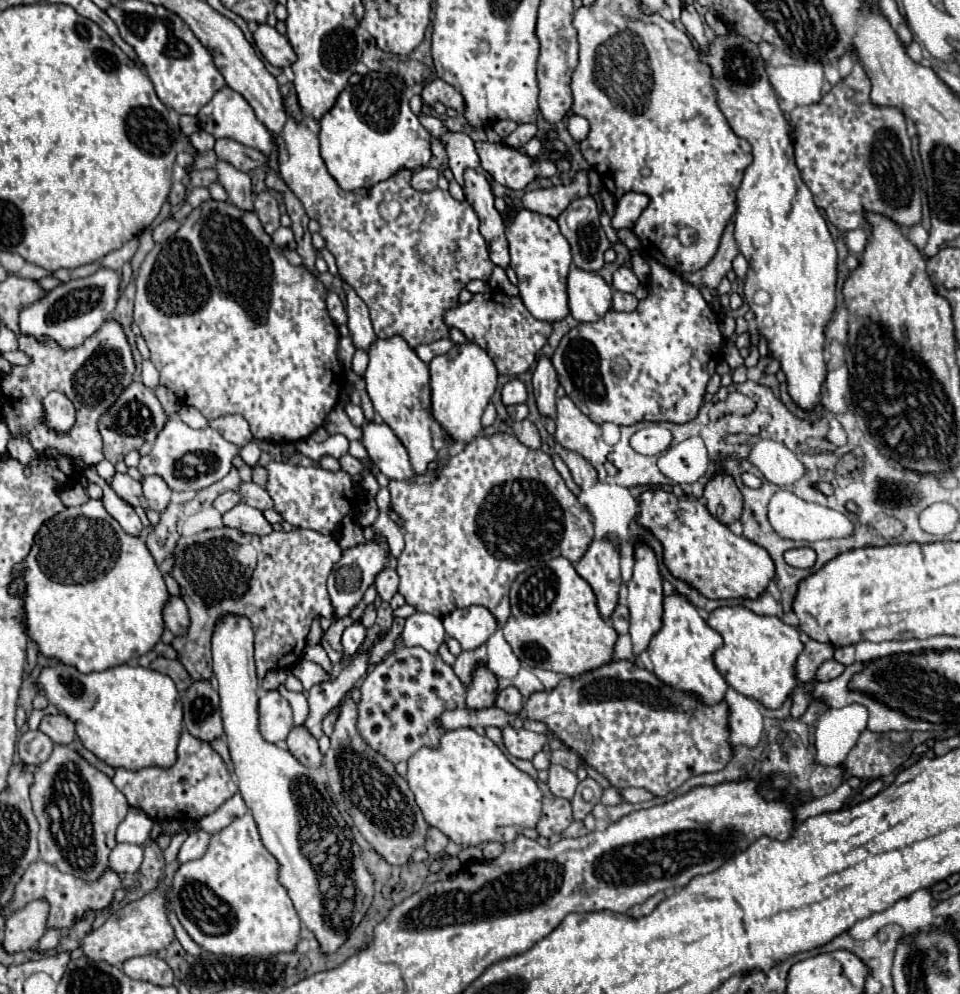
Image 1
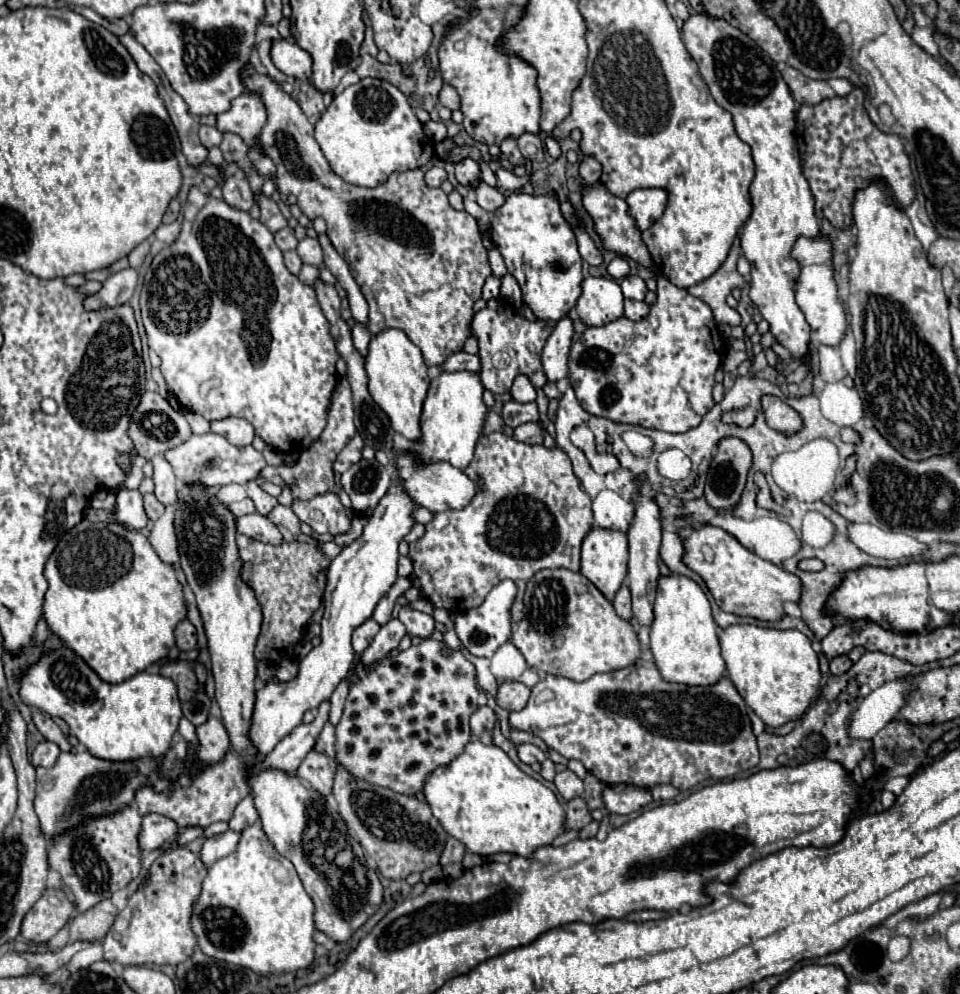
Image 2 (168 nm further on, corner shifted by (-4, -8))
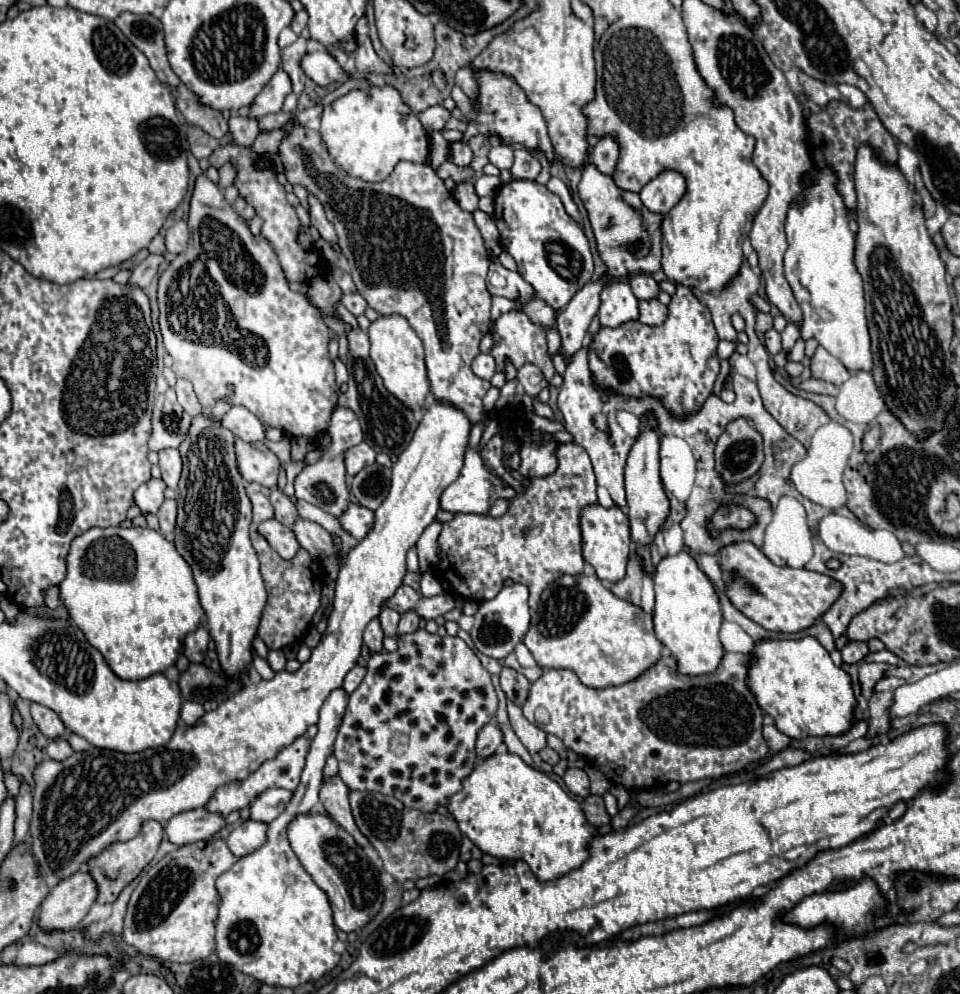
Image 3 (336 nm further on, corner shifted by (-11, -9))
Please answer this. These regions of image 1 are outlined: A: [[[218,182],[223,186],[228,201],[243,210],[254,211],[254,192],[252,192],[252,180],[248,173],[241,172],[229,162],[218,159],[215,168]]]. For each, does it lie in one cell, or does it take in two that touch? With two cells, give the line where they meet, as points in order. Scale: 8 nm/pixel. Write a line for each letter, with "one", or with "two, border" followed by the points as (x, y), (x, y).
A: one

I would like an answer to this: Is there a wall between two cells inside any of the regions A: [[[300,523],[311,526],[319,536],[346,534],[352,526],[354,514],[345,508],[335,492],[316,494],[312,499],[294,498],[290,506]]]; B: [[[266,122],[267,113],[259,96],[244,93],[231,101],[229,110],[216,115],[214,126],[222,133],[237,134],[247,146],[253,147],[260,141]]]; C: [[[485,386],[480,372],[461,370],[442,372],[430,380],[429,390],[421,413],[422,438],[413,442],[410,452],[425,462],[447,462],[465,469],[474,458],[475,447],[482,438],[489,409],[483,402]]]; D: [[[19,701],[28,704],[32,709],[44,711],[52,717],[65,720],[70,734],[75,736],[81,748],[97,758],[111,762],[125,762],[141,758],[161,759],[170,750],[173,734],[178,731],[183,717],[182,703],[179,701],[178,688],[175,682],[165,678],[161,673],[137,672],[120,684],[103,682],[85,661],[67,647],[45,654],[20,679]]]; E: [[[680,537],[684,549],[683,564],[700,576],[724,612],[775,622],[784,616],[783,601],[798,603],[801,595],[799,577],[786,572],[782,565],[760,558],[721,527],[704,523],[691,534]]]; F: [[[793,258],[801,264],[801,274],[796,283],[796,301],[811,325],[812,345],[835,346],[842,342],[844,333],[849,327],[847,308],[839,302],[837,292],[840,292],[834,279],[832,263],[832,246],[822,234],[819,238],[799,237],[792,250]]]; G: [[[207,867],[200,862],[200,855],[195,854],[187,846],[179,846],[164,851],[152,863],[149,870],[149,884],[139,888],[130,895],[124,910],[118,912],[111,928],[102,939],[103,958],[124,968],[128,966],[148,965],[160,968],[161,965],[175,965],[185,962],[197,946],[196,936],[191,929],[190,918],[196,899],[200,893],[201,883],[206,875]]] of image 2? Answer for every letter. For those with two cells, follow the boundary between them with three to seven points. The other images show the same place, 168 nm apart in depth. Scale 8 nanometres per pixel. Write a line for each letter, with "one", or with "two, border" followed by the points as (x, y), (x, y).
A: one
B: one
C: one
D: one
E: one
F: one
G: one

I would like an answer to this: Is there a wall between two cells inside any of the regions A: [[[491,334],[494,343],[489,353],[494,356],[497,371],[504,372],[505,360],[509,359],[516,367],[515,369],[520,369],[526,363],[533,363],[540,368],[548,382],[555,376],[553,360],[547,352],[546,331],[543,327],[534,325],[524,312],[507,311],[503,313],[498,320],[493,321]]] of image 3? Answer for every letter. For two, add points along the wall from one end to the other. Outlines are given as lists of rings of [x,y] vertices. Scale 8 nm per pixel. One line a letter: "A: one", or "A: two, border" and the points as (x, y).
A: one

